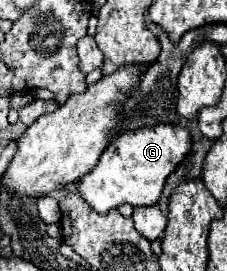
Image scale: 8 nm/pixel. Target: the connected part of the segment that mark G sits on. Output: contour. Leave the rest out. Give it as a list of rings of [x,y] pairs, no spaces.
[[[178,125],[142,127],[134,133],[124,133],[116,137],[102,153],[102,161],[98,161],[98,165],[78,181],[80,195],[98,213],[108,213],[124,203],[132,207],[156,205],[168,175],[176,171],[190,147],[192,137],[188,129]]]

